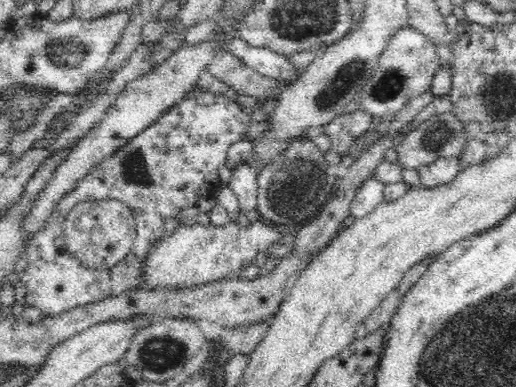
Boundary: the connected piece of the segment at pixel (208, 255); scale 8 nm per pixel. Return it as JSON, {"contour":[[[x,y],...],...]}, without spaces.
{"contour":[[[231,220],[223,227],[209,224],[207,226],[192,221],[192,224],[177,226],[177,231],[173,234],[167,234],[161,239],[157,239],[147,255],[145,267],[143,268],[143,283],[138,289],[181,289],[202,286],[223,278],[237,276],[241,267],[252,265],[255,256],[260,252],[267,252],[271,246],[281,242],[289,242],[290,237],[285,237],[274,229],[274,225],[261,220],[250,223],[248,226]]]}

